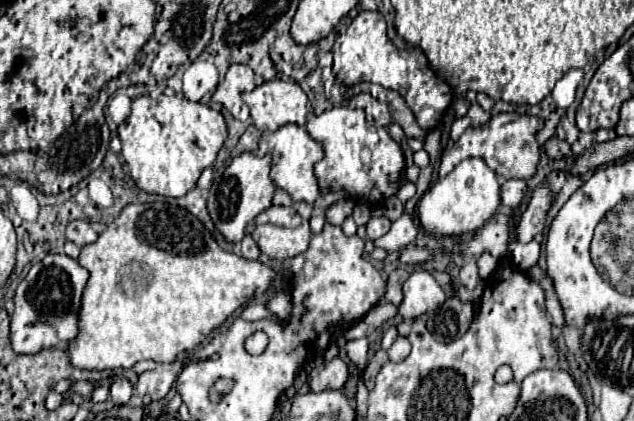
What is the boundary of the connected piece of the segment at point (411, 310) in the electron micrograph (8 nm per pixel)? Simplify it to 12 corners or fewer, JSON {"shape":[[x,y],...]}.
{"shape":[[419,268],[403,284],[399,314],[413,320],[435,310],[445,294]]}

